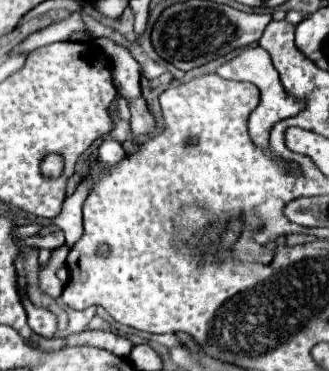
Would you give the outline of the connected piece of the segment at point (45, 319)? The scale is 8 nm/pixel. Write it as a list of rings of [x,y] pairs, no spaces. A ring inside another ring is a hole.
[[[20,278],[20,298],[22,298],[22,304],[26,308],[26,314],[28,314],[28,324],[30,328],[40,334],[40,336],[46,336],[46,338],[52,338],[56,332],[58,332],[58,324],[56,324],[56,314],[52,314],[50,310],[46,308],[38,308],[34,306],[28,296],[26,296],[26,280]]]

